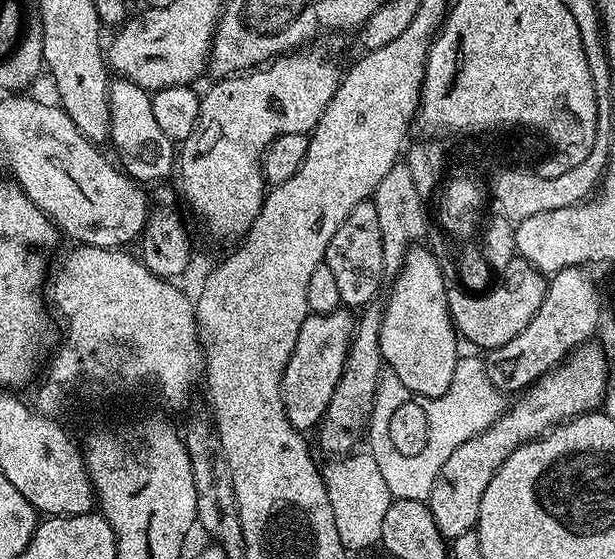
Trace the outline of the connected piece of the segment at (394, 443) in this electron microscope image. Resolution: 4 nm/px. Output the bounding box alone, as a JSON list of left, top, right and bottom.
[369,357,505,502]

